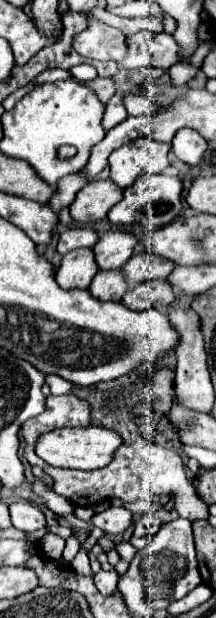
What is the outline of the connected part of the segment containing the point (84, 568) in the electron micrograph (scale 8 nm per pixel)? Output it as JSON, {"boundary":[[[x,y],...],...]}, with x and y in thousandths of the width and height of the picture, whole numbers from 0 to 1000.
{"boundary":[[[370,888],[343,908],[333,908],[333,917],[352,927],[370,930],[426,930],[426,921],[417,921],[417,908],[407,908],[407,898],[389,895],[384,888]]]}

